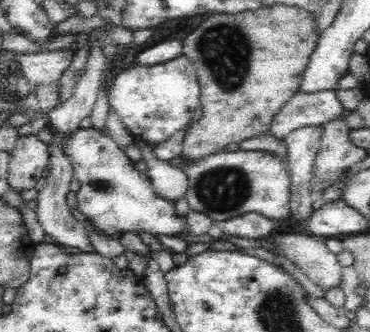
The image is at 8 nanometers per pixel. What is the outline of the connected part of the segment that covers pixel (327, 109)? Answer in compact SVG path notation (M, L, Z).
M337 89L308 94L298 91L275 114L270 134L275 139L284 140L294 129L342 119L347 110L343 108L337 92Z

